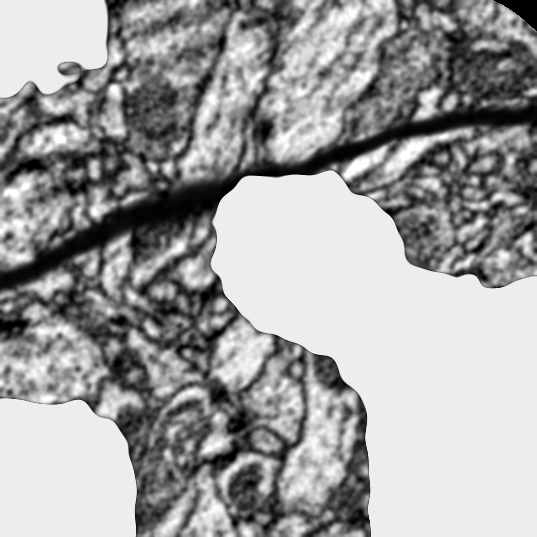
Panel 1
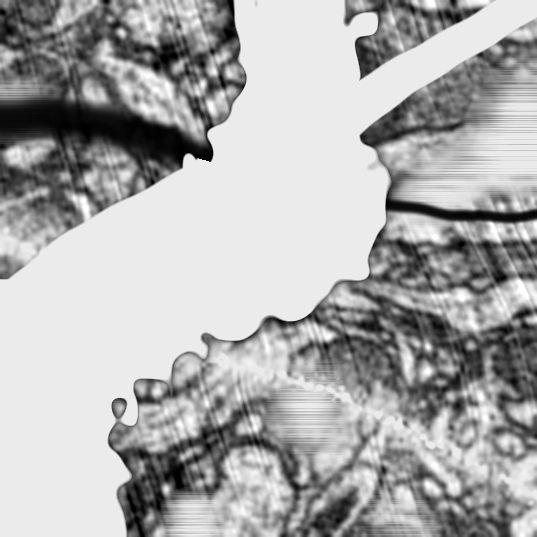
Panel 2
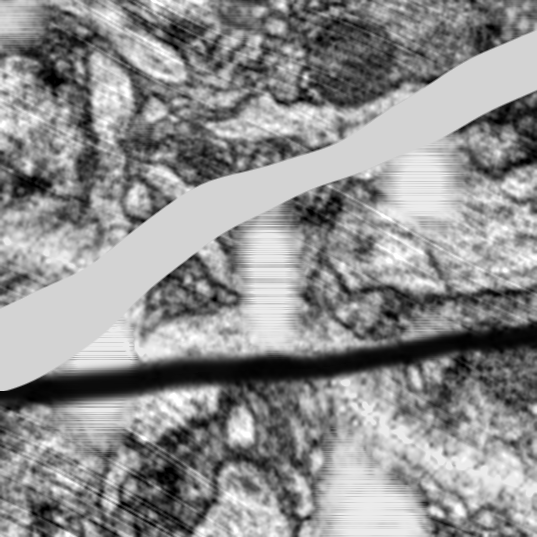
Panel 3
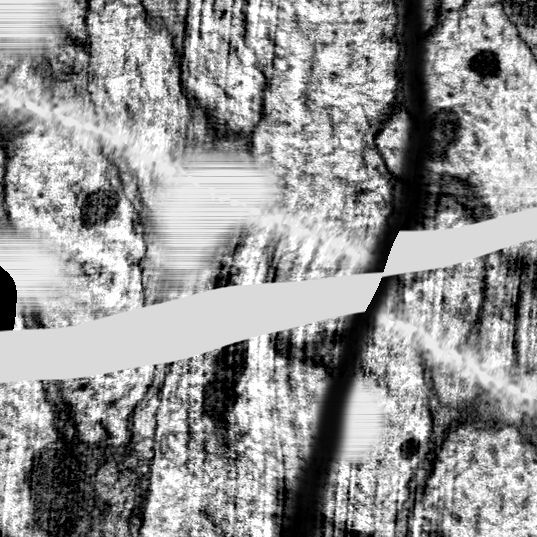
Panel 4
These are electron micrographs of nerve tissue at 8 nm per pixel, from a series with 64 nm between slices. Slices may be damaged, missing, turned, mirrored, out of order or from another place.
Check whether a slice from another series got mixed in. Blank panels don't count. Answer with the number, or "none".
4

